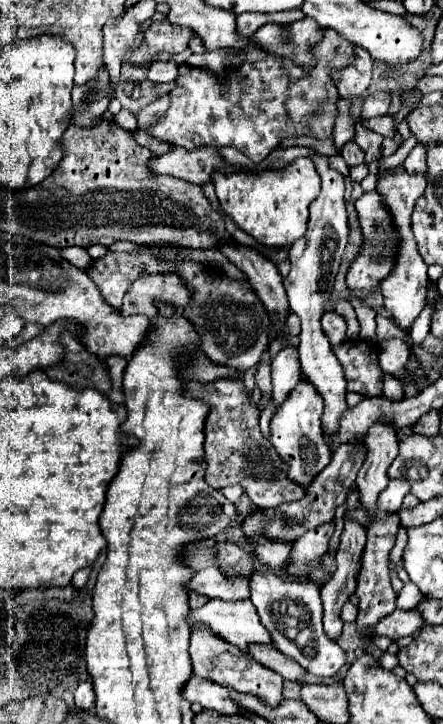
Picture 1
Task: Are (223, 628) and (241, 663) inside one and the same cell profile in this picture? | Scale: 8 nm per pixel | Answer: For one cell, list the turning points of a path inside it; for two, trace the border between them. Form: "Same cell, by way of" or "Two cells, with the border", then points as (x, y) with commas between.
Two cells, with the border (193, 629), (206, 629), (210, 634), (215, 634), (216, 638), (223, 639), (224, 642), (230, 643), (232, 646), (237, 646), (241, 651), (247, 652)

